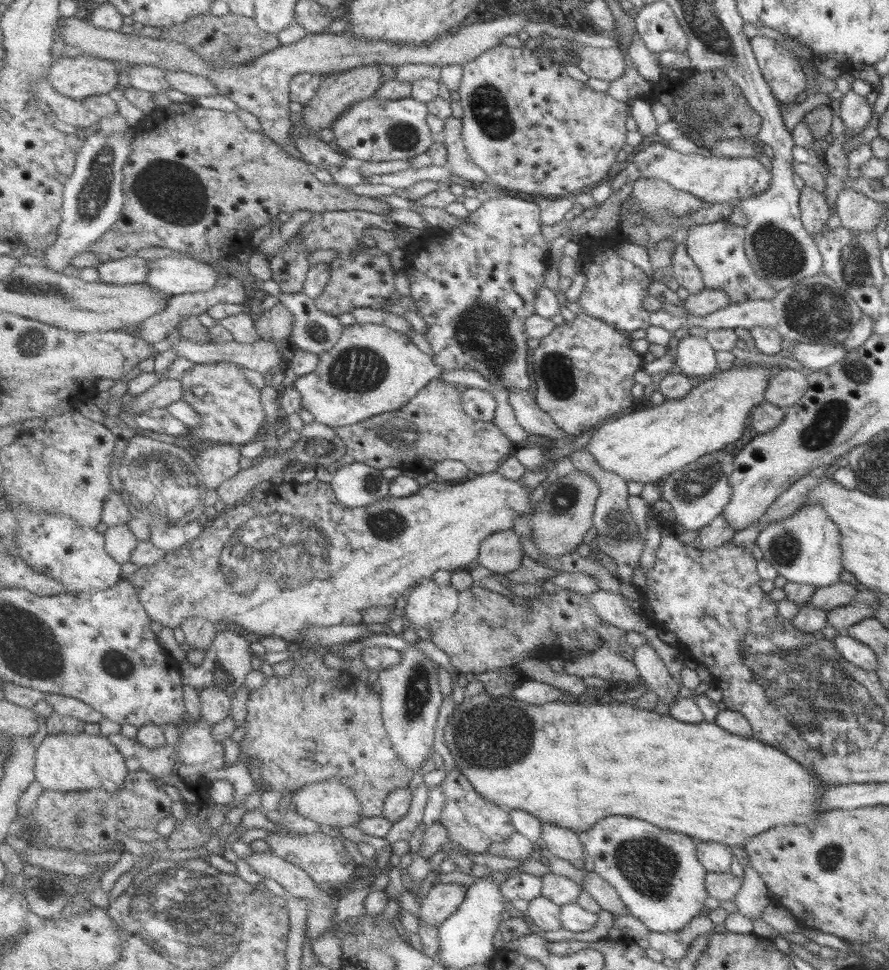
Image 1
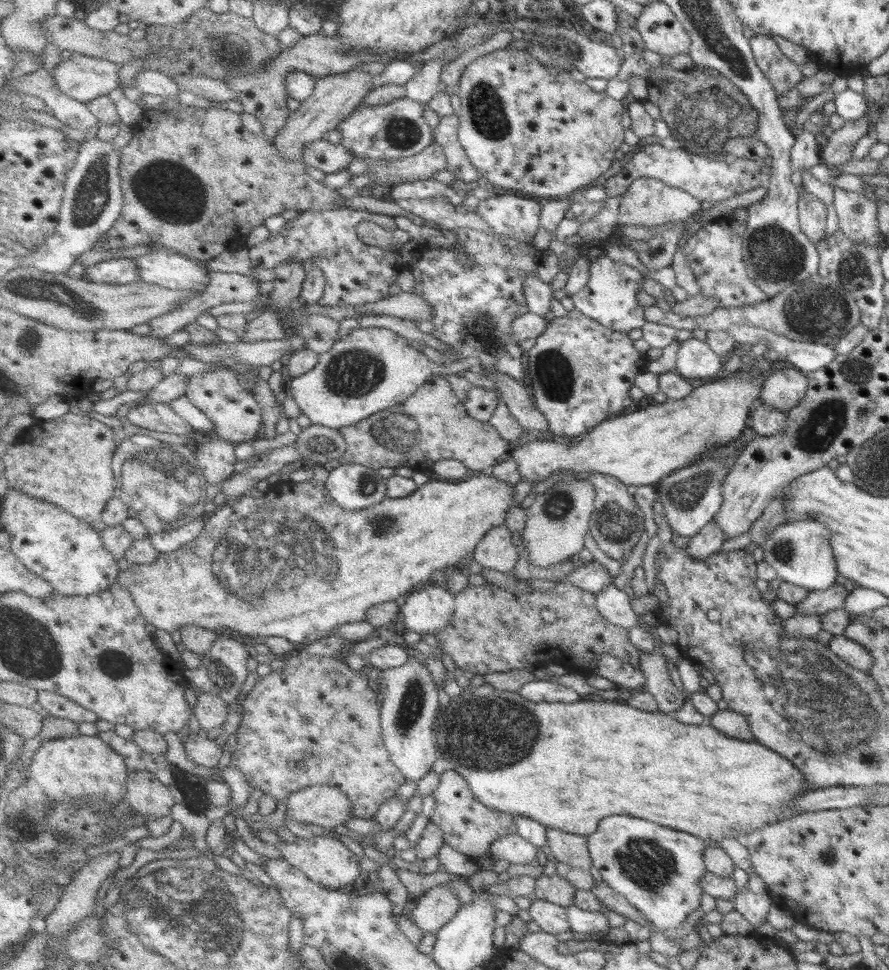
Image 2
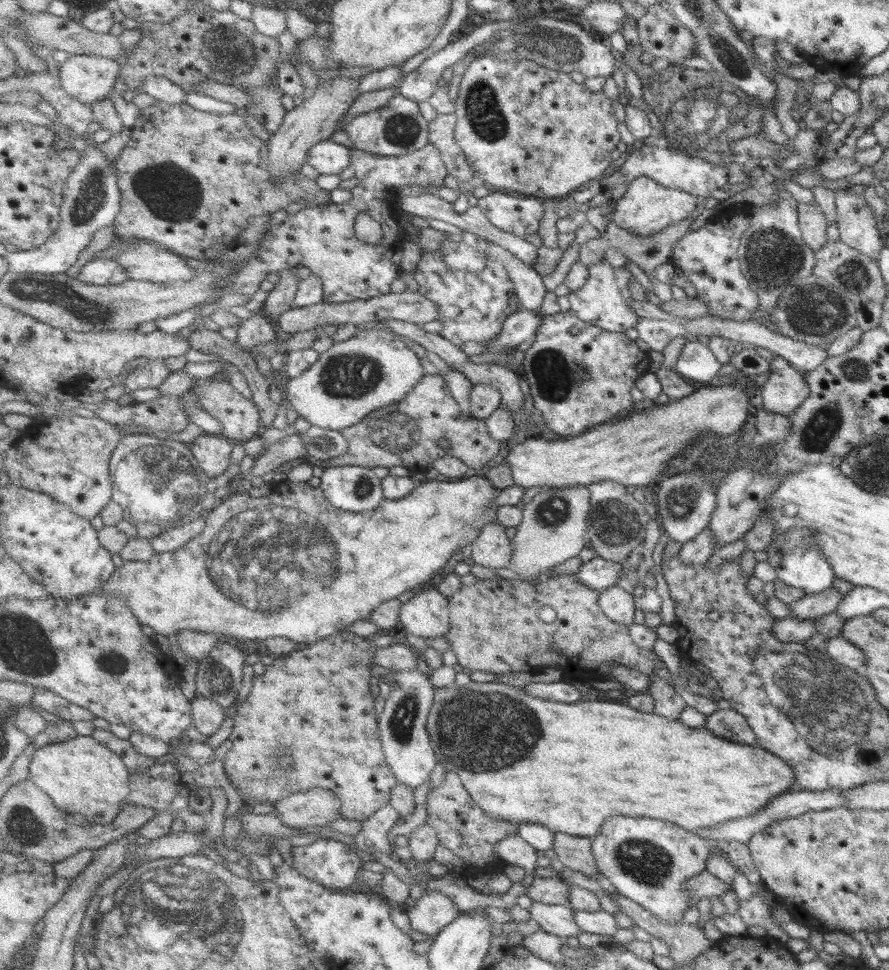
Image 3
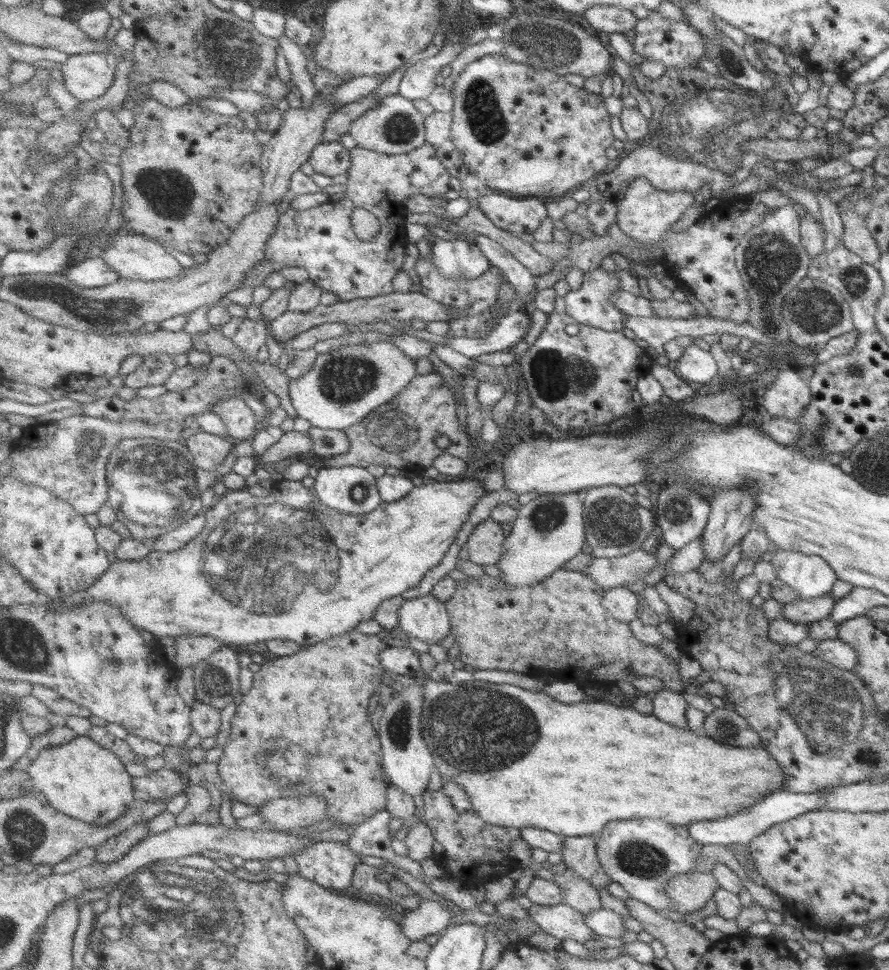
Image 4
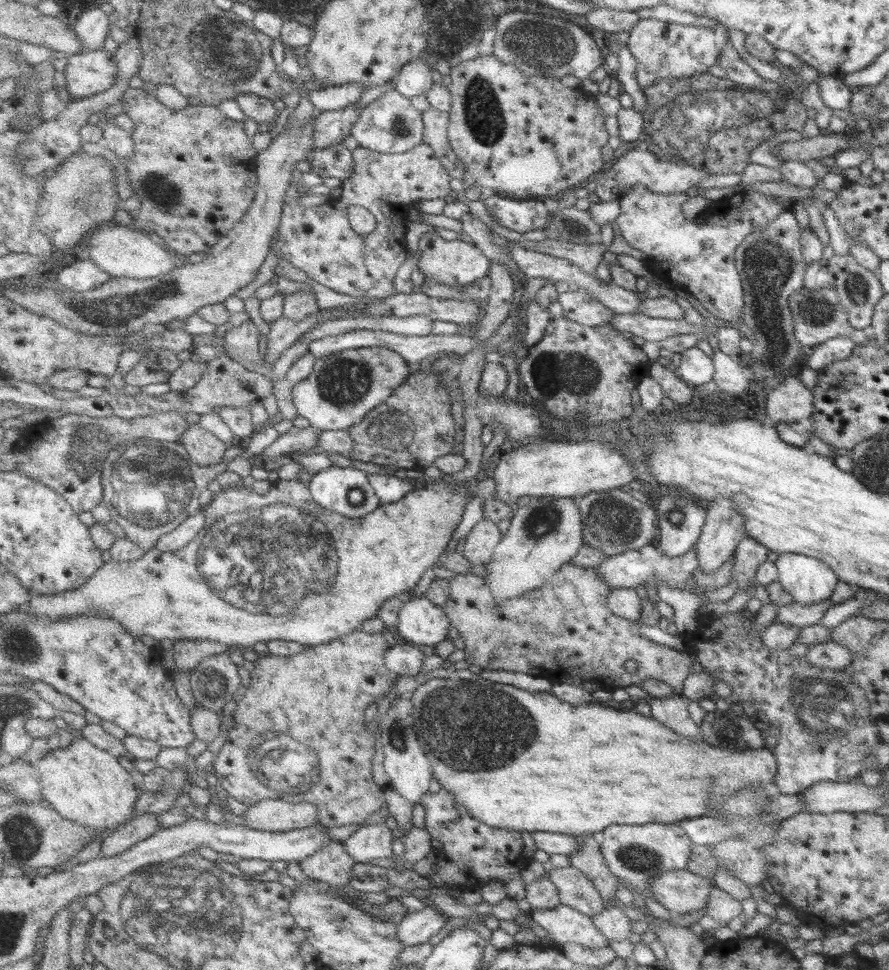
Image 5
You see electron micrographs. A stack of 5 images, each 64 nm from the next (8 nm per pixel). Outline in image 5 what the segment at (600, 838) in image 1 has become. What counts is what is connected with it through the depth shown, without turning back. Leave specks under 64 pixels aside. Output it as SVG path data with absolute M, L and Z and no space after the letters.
M613 824L602 832L601 847L607 863L618 878L630 882L645 896L658 900L653 889L653 878L666 872L688 869L694 841L685 828L676 824Z

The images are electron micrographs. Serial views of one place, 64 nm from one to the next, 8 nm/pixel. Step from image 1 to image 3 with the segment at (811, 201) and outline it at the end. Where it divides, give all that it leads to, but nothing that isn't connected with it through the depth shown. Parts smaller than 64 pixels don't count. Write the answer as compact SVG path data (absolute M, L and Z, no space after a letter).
M797 203L797 213L802 240L806 242L806 246L810 246L813 253L818 252L827 244L828 224L822 209L816 203Z

